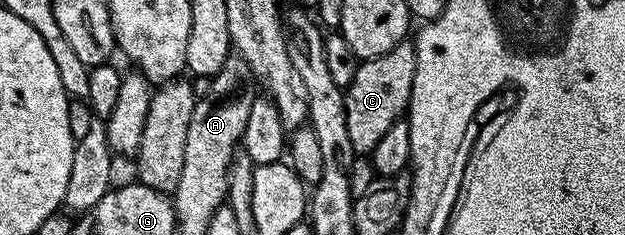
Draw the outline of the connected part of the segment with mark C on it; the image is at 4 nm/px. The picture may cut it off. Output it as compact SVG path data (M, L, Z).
M404 38L393 50L360 63L357 74L353 74L353 82L343 94L345 127L349 130L349 142L353 142L353 150L356 154L371 153L377 146L377 142L381 142L381 138L385 138L389 126L393 126L398 120L404 119L407 107L411 105L413 74L417 74L417 54L415 53L414 43L407 38Z

